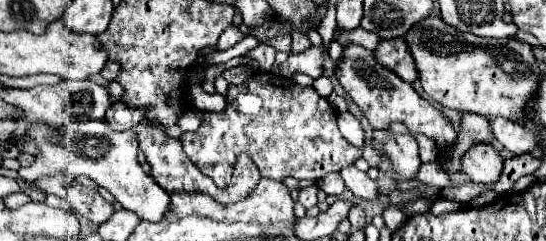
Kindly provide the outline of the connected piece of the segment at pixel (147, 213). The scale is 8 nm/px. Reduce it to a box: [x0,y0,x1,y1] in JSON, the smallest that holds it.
[19,121,171,223]

